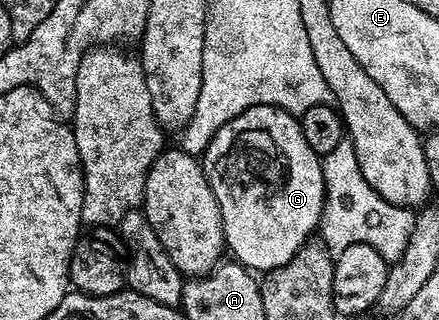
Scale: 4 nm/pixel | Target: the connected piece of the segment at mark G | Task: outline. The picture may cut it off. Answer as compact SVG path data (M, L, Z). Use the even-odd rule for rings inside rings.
M253 106L247 111L241 112L232 120L228 120L223 127L211 138L206 151L201 155L202 171L212 188L212 196L216 196L216 204L220 208L220 220L224 228L224 240L226 241L226 250L229 251L237 261L241 262L247 270L251 272L269 272L288 264L292 256L305 242L309 242L312 235L319 229L322 220L322 209L326 203L326 185L322 175L322 158L312 148L308 148L308 140L304 140L301 121L295 115L282 110L278 106Z

